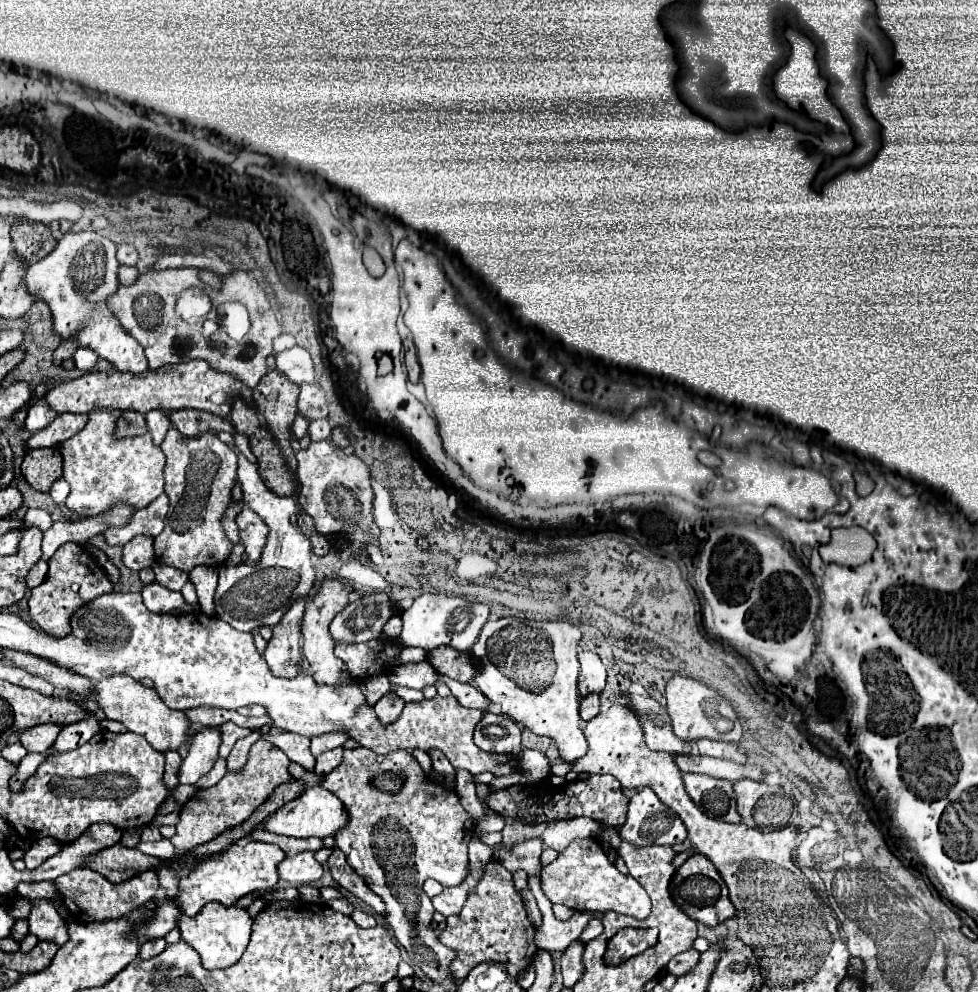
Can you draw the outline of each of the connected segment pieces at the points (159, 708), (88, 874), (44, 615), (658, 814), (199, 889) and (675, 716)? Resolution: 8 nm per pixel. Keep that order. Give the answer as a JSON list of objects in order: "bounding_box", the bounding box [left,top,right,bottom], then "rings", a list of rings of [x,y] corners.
[{"bounding_box":[94,674,194,752],"rings":[[[122,674],[114,678],[104,678],[102,682],[94,684],[96,690],[96,702],[104,710],[106,718],[122,722],[130,732],[140,734],[148,740],[148,744],[158,750],[158,752],[168,752],[168,750],[180,750],[182,746],[190,744],[194,734],[190,734],[190,720],[184,712],[170,710],[156,694],[156,690],[142,686],[134,678],[126,678]]]},{"bounding_box":[54,868,160,922],"rings":[[[86,868],[86,870],[74,870],[70,874],[58,876],[54,880],[54,886],[58,888],[62,902],[66,904],[66,908],[72,912],[72,916],[76,920],[108,922],[112,918],[124,918],[126,914],[130,914],[130,910],[136,910],[136,908],[144,906],[146,902],[150,902],[158,892],[160,882],[158,882],[158,874],[154,874],[154,870],[148,870],[122,884],[112,884],[106,878],[102,878],[102,874]]]},{"bounding_box":[28,544,114,638],"rings":[[[64,544],[60,546],[54,556],[48,560],[48,574],[46,580],[32,590],[28,600],[28,614],[30,620],[46,634],[54,638],[64,638],[72,632],[70,616],[74,610],[80,610],[90,600],[112,592],[114,584],[106,578],[106,572],[98,566],[98,562],[80,546],[80,544]]]},{"bounding_box":[618,788,686,848],"rings":[[[642,788],[640,792],[636,792],[630,802],[628,802],[628,812],[626,812],[626,822],[618,828],[620,838],[628,844],[634,844],[638,848],[642,846],[650,846],[650,844],[658,844],[658,846],[674,846],[678,842],[686,840],[686,826],[682,824],[682,820],[660,802],[660,798],[650,790],[650,788]]]},{"bounding_box":[134,840,284,944],"rings":[[[248,840],[248,842],[234,842],[228,850],[202,860],[200,864],[196,864],[196,868],[180,878],[178,882],[178,896],[176,898],[166,898],[162,902],[158,902],[158,906],[154,908],[154,912],[150,912],[144,920],[142,926],[138,926],[138,930],[134,930],[134,938],[142,944],[146,940],[156,940],[156,938],[164,938],[172,928],[178,926],[178,918],[184,914],[188,918],[196,916],[202,906],[206,906],[208,902],[220,902],[224,906],[234,906],[242,896],[252,894],[252,892],[264,892],[276,886],[278,882],[278,872],[276,866],[278,862],[284,858],[284,852],[274,846],[274,844],[266,844],[266,842],[258,842],[258,840]]]},{"bounding_box":[666,676,740,742],"rings":[[[674,676],[666,684],[666,698],[668,698],[668,716],[672,720],[674,734],[682,740],[696,742],[700,738],[710,738],[710,740],[728,740],[728,742],[738,742],[740,738],[740,722],[736,720],[734,710],[722,702],[722,696],[714,692],[712,688],[700,684],[698,680],[684,678],[684,676]]]}]

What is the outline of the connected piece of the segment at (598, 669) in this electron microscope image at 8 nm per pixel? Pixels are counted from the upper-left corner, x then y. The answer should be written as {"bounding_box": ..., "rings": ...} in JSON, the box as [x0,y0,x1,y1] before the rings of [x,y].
{"bounding_box":[578,652,606,698],"rings":[[[580,652],[580,678],[578,678],[578,690],[580,698],[586,698],[592,692],[602,692],[606,684],[606,668],[600,662],[600,656],[594,652]]]}

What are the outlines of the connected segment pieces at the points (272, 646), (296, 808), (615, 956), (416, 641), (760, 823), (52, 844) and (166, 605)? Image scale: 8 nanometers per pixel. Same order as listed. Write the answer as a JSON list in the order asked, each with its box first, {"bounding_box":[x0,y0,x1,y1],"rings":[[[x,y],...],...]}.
[{"bounding_box":[264,600,304,678],"rings":[[[304,600],[294,602],[286,612],[286,618],[274,628],[274,636],[268,642],[264,658],[274,676],[296,678],[302,670],[302,616]]]},{"bounding_box":[266,786,350,838],"rings":[[[314,786],[312,790],[302,792],[296,800],[292,800],[286,806],[278,808],[278,812],[268,818],[266,828],[270,832],[296,836],[296,838],[308,838],[308,836],[328,838],[328,836],[338,834],[338,830],[342,830],[348,824],[348,820],[350,820],[350,814],[346,812],[344,804],[334,794],[330,794],[326,788]]]},{"bounding_box":[604,928,658,966],"rings":[[[624,928],[608,940],[604,962],[608,966],[618,966],[628,958],[644,952],[646,948],[654,946],[656,942],[658,942],[658,928],[648,928],[648,930]]]},{"bounding_box":[398,592,490,652],"rings":[[[426,592],[414,600],[414,604],[402,614],[404,628],[398,636],[398,642],[402,646],[418,646],[424,650],[434,650],[438,646],[450,646],[454,650],[466,652],[474,646],[482,626],[486,624],[490,614],[490,608],[486,604],[478,602],[466,602],[462,598],[438,594],[438,592]]]},{"bounding_box":[734,780,794,832],"rings":[[[738,780],[734,784],[738,814],[750,828],[764,832],[786,828],[792,820],[794,800],[782,786],[770,786],[756,780]]]},{"bounding_box":[24,838,58,870],"rings":[[[40,838],[38,842],[34,842],[26,854],[24,854],[24,862],[28,870],[36,870],[46,858],[50,858],[52,854],[58,852],[58,842],[54,838]]]},{"bounding_box":[142,580,192,612],"rings":[[[156,580],[142,586],[142,600],[144,606],[152,612],[172,612],[172,610],[192,612],[192,604],[184,600],[182,592],[168,590],[166,586],[160,586]]]}]

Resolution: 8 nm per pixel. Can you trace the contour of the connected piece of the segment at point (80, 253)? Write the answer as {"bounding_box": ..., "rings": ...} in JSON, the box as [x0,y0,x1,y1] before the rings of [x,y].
{"bounding_box":[24,230,148,374],"rings":[[[96,230],[66,232],[44,260],[28,266],[24,280],[30,294],[48,304],[54,334],[60,340],[74,340],[78,348],[90,348],[116,370],[138,374],[148,370],[144,348],[122,328],[108,308],[108,298],[114,296],[120,286],[118,268],[120,262],[116,260],[116,244],[112,240]]]}

